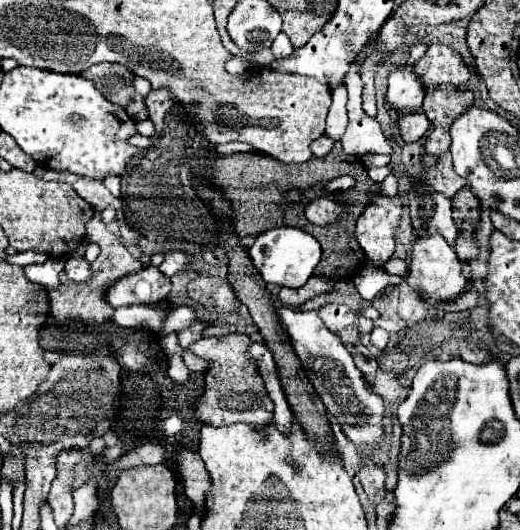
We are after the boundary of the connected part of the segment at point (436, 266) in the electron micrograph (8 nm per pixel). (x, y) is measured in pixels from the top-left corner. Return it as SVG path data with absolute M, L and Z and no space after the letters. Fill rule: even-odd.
M425 237L417 239L413 245L411 253L411 265L409 265L409 275L405 277L409 287L419 295L419 297L429 297L439 303L451 303L465 291L469 291L469 283L461 273L461 263L455 255L455 251L449 247L449 243L443 237Z

